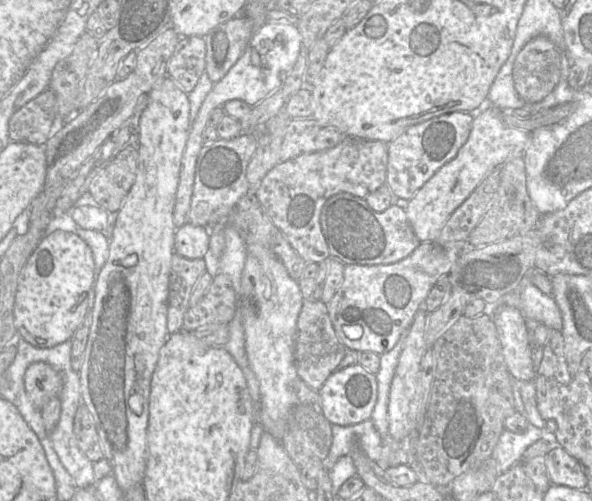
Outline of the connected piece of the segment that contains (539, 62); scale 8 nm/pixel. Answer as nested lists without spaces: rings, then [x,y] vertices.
[[[545,35],[527,42],[517,55],[512,70],[514,87],[526,103],[543,100],[556,87],[561,75],[561,54]]]

